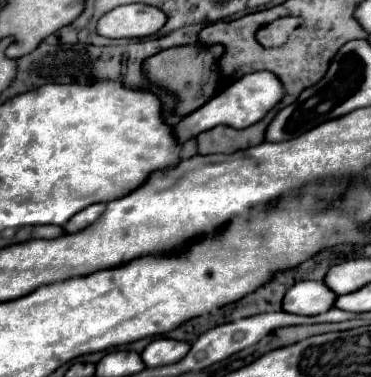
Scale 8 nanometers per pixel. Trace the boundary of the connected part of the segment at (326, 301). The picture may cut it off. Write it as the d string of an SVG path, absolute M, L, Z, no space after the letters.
M323 281L295 283L283 299L283 311L295 315L319 315L335 305L337 295Z

